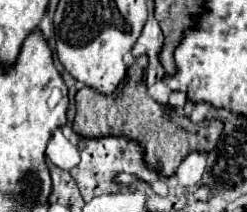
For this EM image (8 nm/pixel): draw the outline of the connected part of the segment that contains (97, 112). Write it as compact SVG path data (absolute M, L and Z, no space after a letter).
M140 55L136 63L128 69L124 77L124 85L112 93L102 95L92 87L82 87L76 93L76 117L74 117L74 131L82 137L104 137L104 135L122 135L128 139L136 139L146 147L148 165L158 169L162 175L172 175L180 161L192 151L212 151L220 133L222 121L220 119L206 119L202 123L190 121L186 115L174 111L172 107L164 107L156 103L144 83L144 69L148 65L148 55Z

